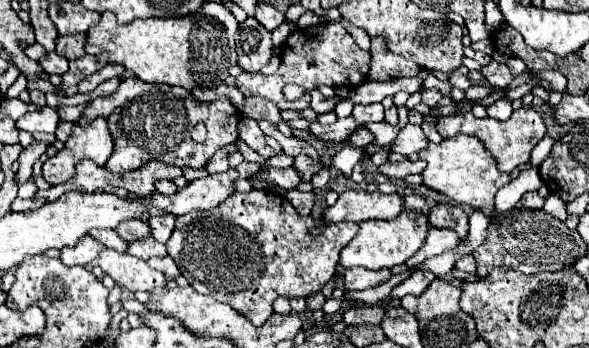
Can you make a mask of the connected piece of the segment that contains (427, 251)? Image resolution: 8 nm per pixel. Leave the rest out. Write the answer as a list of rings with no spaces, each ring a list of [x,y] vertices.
[[[430,227],[428,231],[428,237],[426,237],[426,245],[408,259],[408,267],[416,267],[420,263],[424,263],[426,259],[430,257],[436,257],[436,255],[442,255],[450,249],[454,249],[456,245],[460,243],[460,237],[458,233],[452,233],[450,229],[436,229],[436,227]]]

